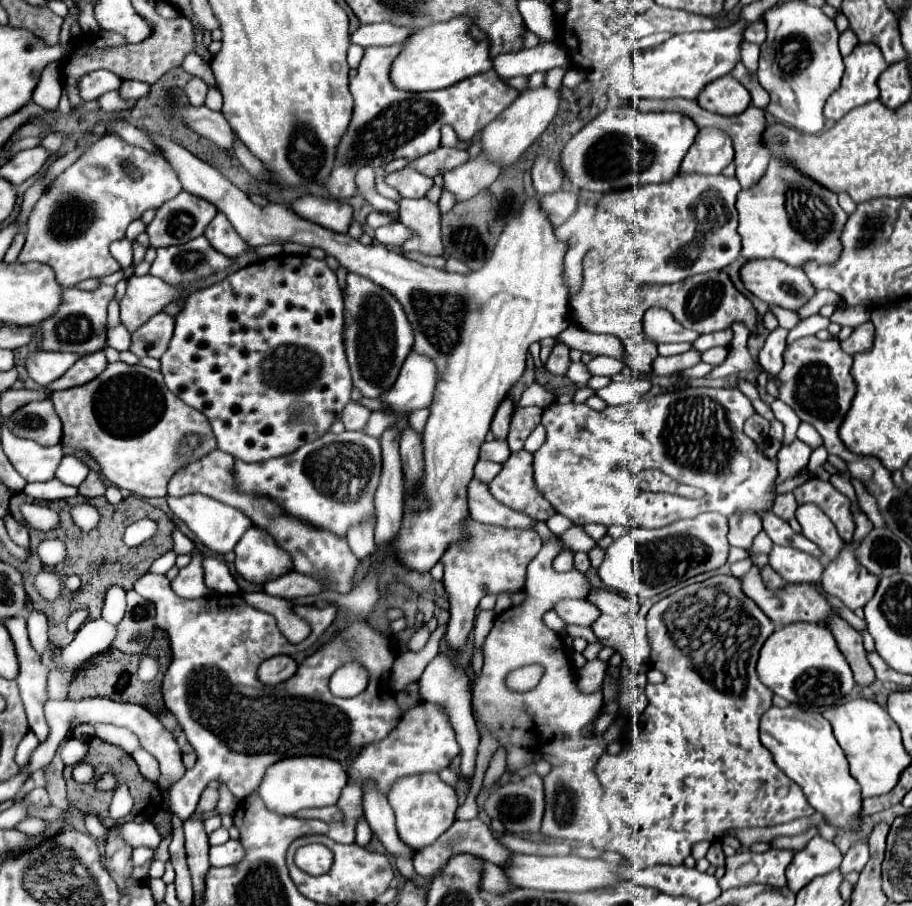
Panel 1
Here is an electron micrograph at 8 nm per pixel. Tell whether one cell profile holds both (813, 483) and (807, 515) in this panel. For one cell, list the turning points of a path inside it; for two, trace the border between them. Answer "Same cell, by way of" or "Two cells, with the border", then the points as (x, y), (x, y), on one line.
Two cells, with the border (799, 505), (803, 506), (805, 503), (814, 503), (816, 506), (819, 506), (820, 510), (834, 523), (838, 534), (848, 542)

